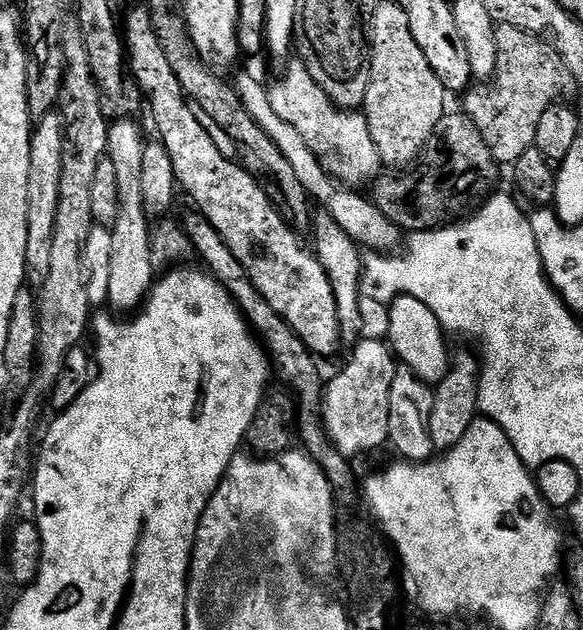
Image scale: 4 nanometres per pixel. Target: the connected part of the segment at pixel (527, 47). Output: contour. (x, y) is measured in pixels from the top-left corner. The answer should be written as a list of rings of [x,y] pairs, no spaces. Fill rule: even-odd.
[[[506,23],[496,28],[496,42],[498,59],[493,78],[480,85],[470,86],[464,92],[463,111],[479,129],[494,160],[498,164],[513,165],[527,148],[534,146],[536,127],[544,111],[562,98],[560,85],[549,83],[549,75],[556,71],[564,72],[565,63],[557,50],[544,39]],[[540,87],[545,87],[546,92],[537,91]]]

